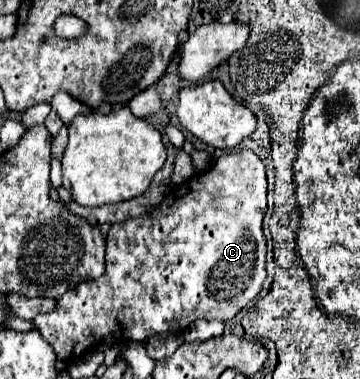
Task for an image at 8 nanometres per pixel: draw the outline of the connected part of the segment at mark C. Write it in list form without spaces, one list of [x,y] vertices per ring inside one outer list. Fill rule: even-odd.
[[[241,150],[241,152],[233,152],[233,154],[223,154],[221,158],[217,158],[207,170],[197,172],[195,176],[191,176],[183,186],[175,188],[173,192],[169,192],[161,204],[149,214],[149,216],[141,216],[141,218],[129,218],[125,222],[113,224],[109,234],[107,234],[107,244],[105,244],[105,260],[107,260],[107,270],[101,278],[97,280],[85,280],[81,282],[77,288],[65,292],[59,300],[57,300],[57,308],[51,314],[39,314],[33,324],[35,328],[41,332],[41,336],[53,346],[55,354],[59,360],[73,360],[83,356],[85,352],[95,350],[95,346],[101,344],[103,338],[111,338],[117,342],[129,342],[129,340],[145,340],[151,334],[181,334],[185,328],[189,328],[189,324],[193,324],[193,320],[221,320],[227,322],[231,320],[239,310],[243,310],[263,288],[263,282],[267,278],[265,272],[265,262],[267,262],[267,246],[265,246],[265,236],[261,230],[261,222],[267,210],[267,176],[265,176],[265,166],[261,162],[261,158],[251,152],[251,150]]]

